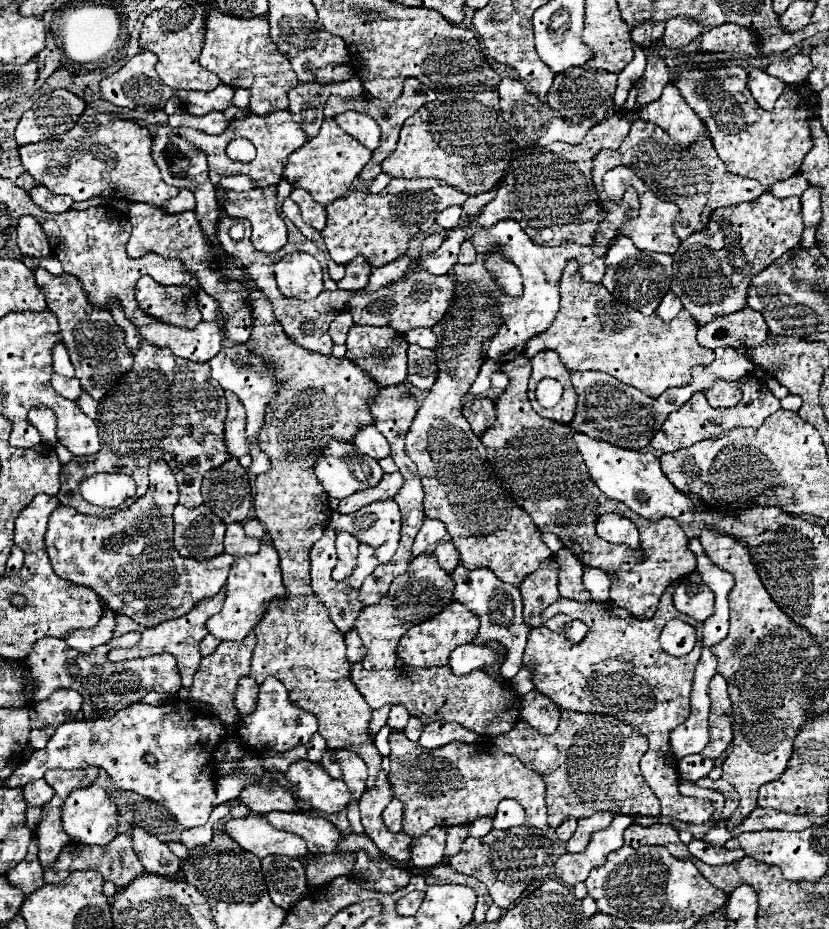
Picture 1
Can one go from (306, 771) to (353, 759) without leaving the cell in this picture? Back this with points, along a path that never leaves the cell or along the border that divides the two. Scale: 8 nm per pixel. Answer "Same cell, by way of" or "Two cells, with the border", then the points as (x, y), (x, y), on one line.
Two cells, with the border (319, 764), (331, 777), (343, 780), (347, 784), (348, 792), (350, 793), (349, 803)

